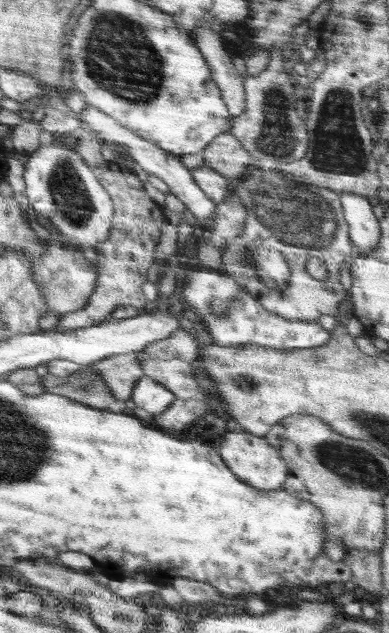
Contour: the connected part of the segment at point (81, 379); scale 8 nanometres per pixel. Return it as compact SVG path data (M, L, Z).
M88 364L81 366L70 376L48 373L42 376L42 385L45 393L58 394L100 410L113 410L117 401L104 379L98 375L98 369L88 367Z

